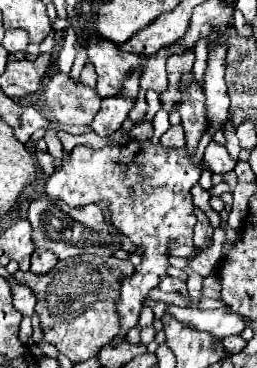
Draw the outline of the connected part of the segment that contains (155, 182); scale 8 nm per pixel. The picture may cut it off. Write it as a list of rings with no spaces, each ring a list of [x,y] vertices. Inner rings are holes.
[[[214,26],[214,34],[210,34],[208,42],[208,68],[204,74],[204,98],[206,98],[206,120],[208,128],[202,134],[196,152],[190,154],[186,148],[164,148],[154,146],[150,140],[138,142],[130,140],[124,146],[106,146],[102,150],[92,150],[88,146],[76,146],[68,160],[62,162],[60,168],[46,180],[44,190],[52,200],[62,200],[68,206],[84,206],[98,200],[108,200],[112,210],[114,226],[128,234],[128,238],[142,246],[142,262],[136,266],[134,274],[122,282],[118,312],[122,318],[122,332],[114,338],[112,344],[120,344],[126,330],[134,328],[138,322],[138,314],[142,310],[142,300],[146,294],[160,284],[166,276],[166,256],[168,256],[168,240],[176,240],[180,244],[192,244],[196,218],[192,214],[192,196],[190,188],[200,178],[200,162],[204,148],[212,140],[212,134],[226,122],[228,114],[228,92],[224,82],[226,72],[226,42],[222,38],[222,28]],[[134,188],[134,204],[130,202],[128,192]]]

